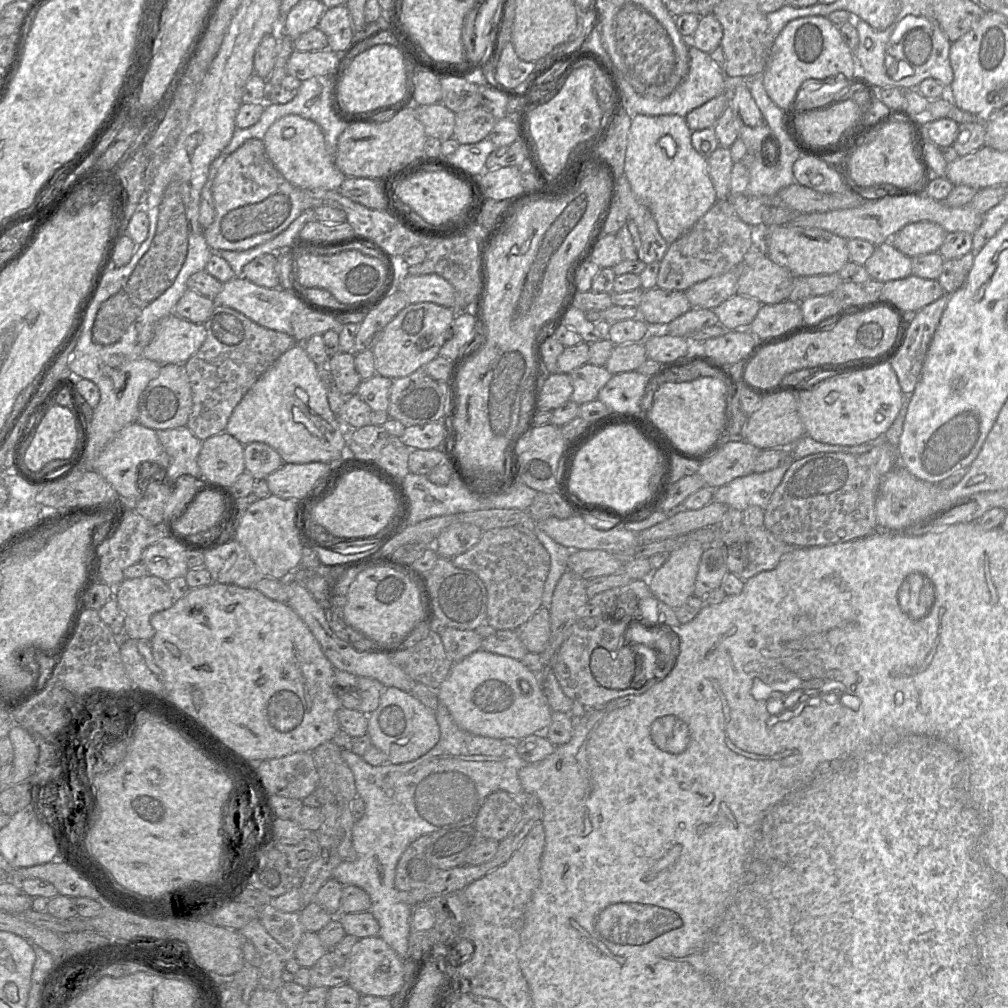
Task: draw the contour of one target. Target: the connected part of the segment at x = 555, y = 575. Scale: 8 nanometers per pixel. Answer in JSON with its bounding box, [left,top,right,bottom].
[535,525,579,610]

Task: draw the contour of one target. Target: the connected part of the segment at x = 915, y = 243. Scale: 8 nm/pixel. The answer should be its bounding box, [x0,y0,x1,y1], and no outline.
[891,222,947,257]

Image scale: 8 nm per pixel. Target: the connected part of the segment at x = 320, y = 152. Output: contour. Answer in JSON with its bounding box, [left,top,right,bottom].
[263,114,346,190]

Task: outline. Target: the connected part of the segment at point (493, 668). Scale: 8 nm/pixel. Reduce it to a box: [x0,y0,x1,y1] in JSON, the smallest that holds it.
[436,650,552,739]

